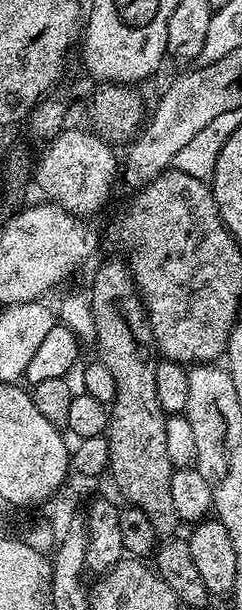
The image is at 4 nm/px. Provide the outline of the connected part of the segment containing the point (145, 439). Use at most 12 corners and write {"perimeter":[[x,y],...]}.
{"perimeter":[[106,263],[88,291],[97,358],[116,381],[110,469],[125,502],[170,537],[175,467],[154,363]]}

